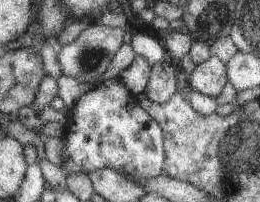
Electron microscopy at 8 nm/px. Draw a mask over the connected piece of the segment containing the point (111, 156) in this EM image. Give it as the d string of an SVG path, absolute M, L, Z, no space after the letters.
M120 77L102 81L74 101L64 124L64 167L67 175L90 173L109 168L124 171L136 177L157 177L165 159L163 136L158 126L144 109L126 109L130 91L122 85Z

